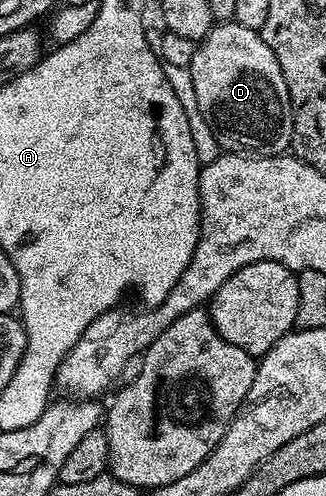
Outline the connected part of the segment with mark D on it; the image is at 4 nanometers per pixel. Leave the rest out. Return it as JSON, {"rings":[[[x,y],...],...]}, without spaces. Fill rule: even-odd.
{"rings":[[[218,22],[195,47],[190,63],[192,87],[196,89],[196,102],[204,122],[212,130],[219,149],[226,154],[253,154],[255,156],[281,156],[290,147],[292,138],[292,106],[280,62],[258,32],[233,22]]]}

